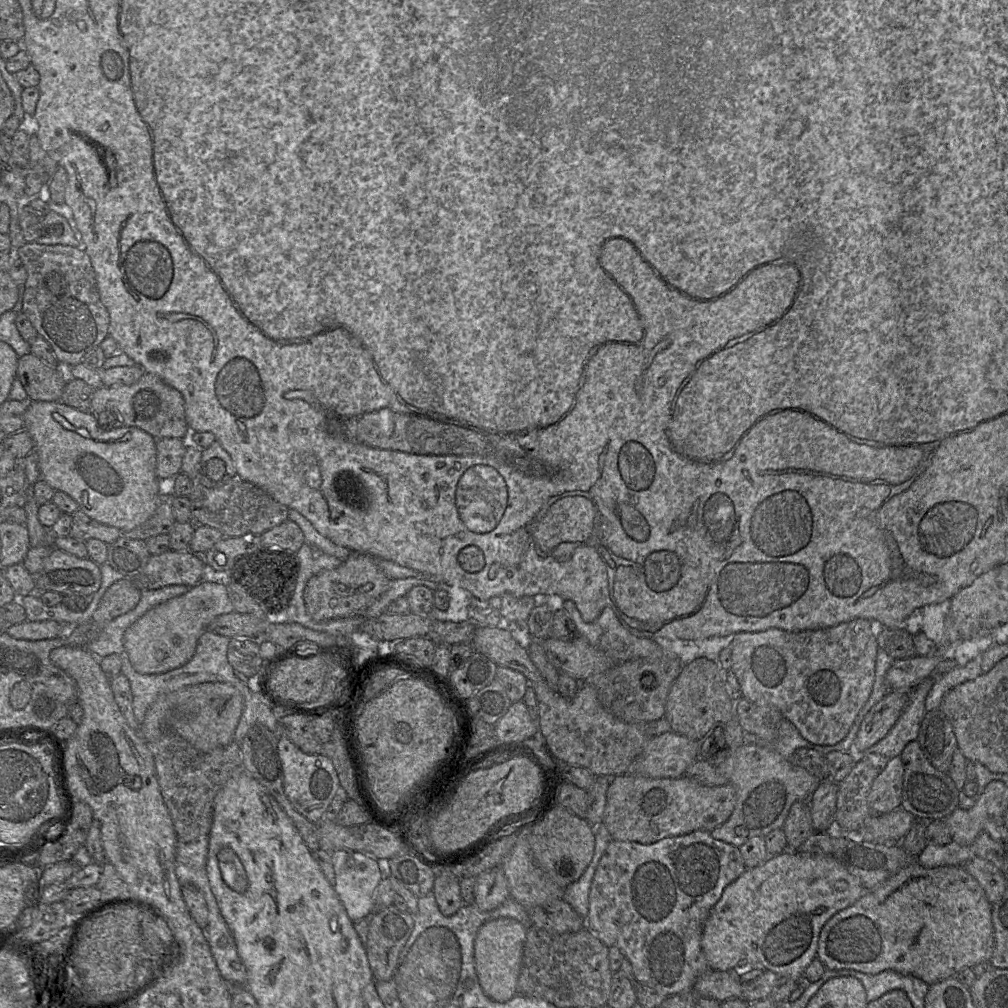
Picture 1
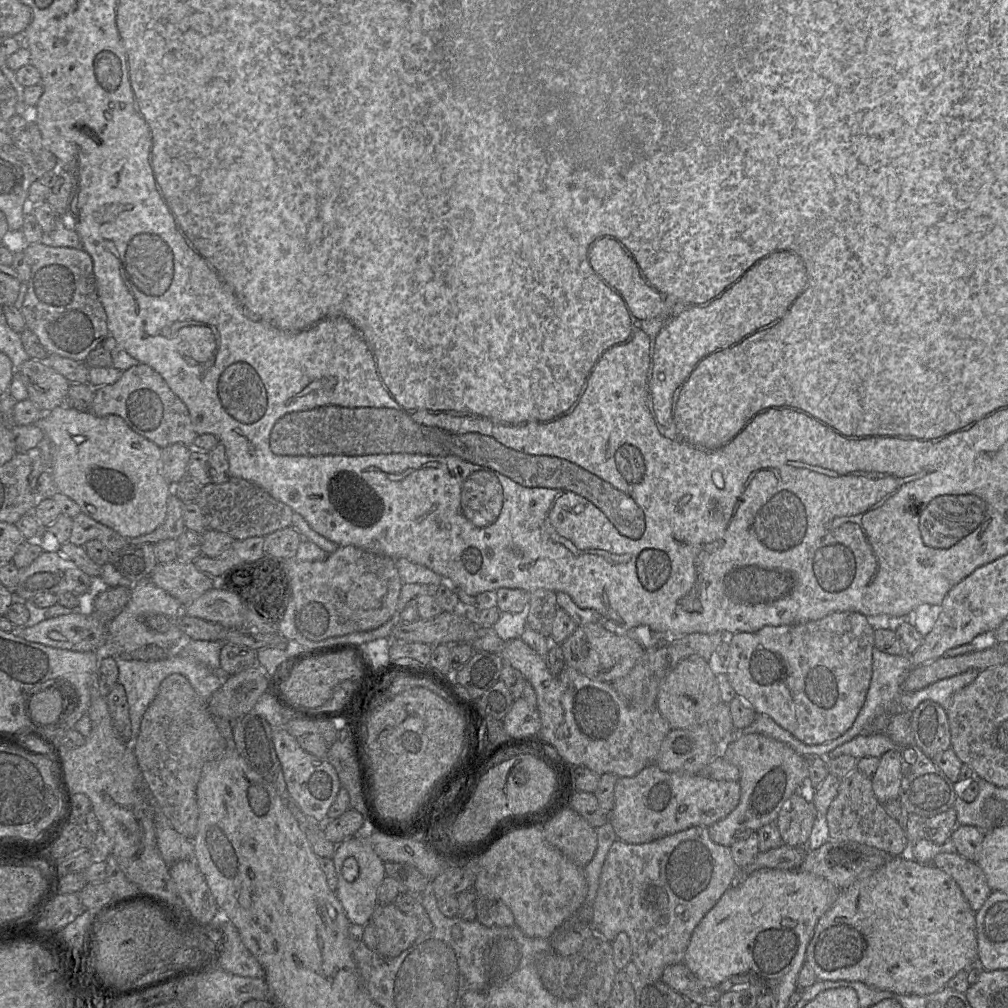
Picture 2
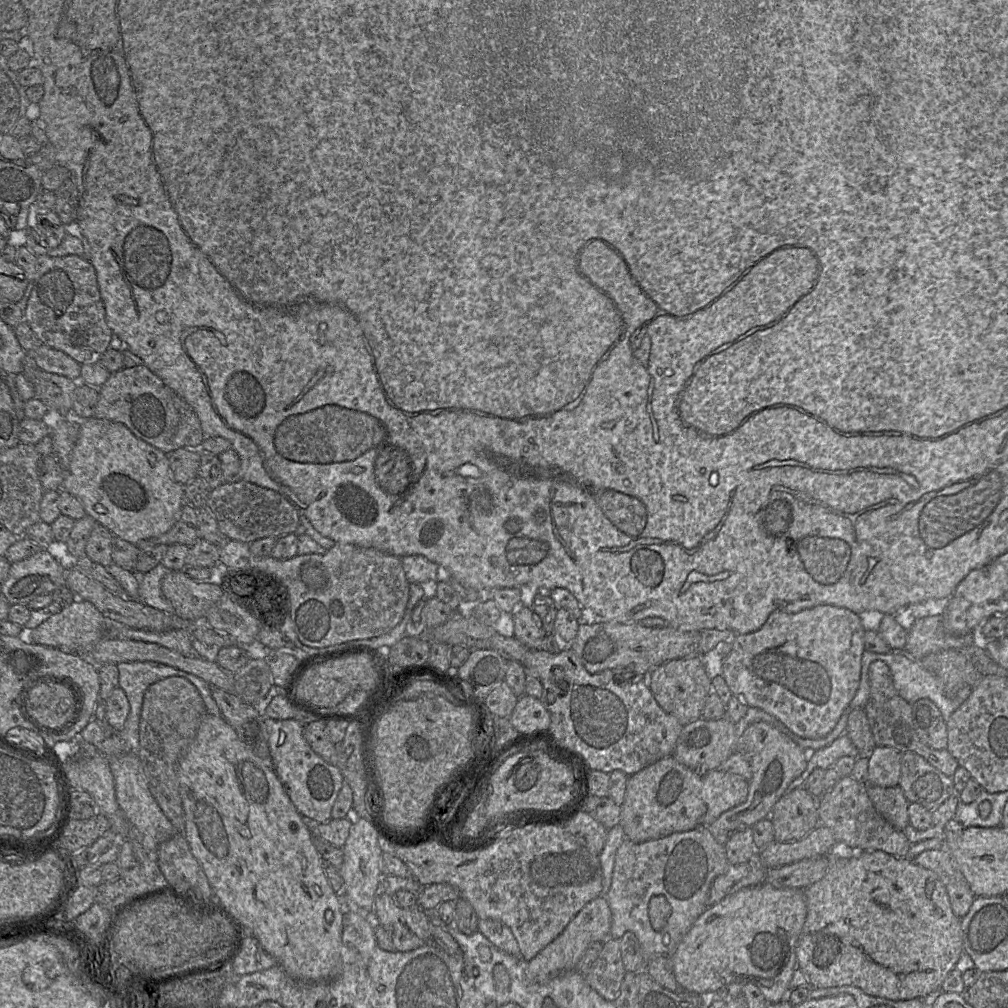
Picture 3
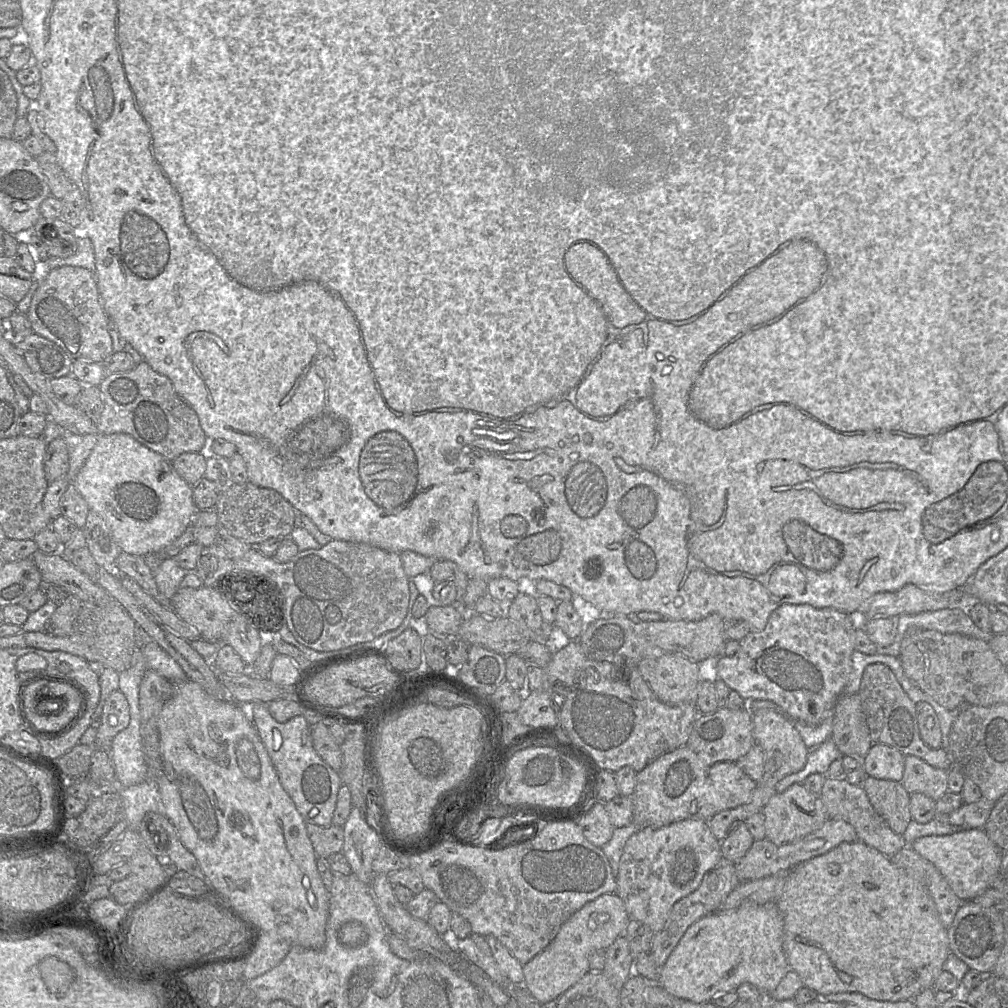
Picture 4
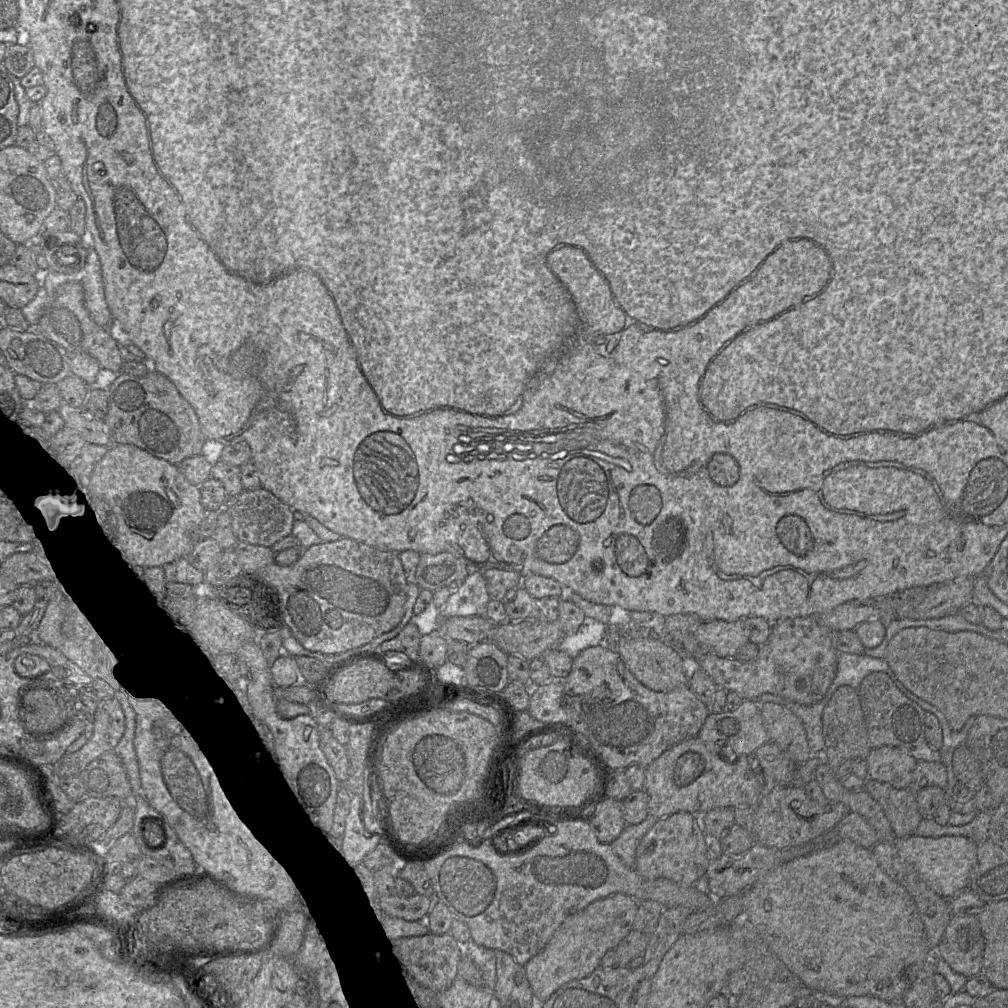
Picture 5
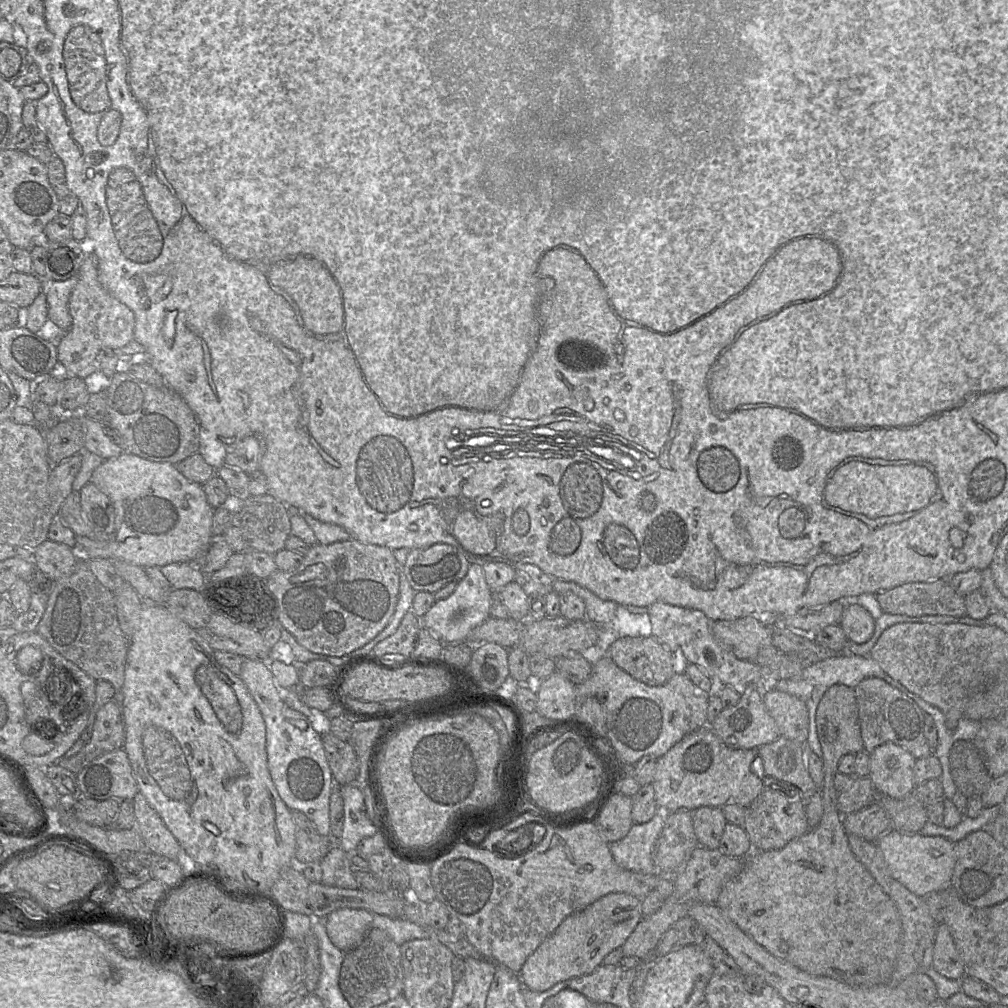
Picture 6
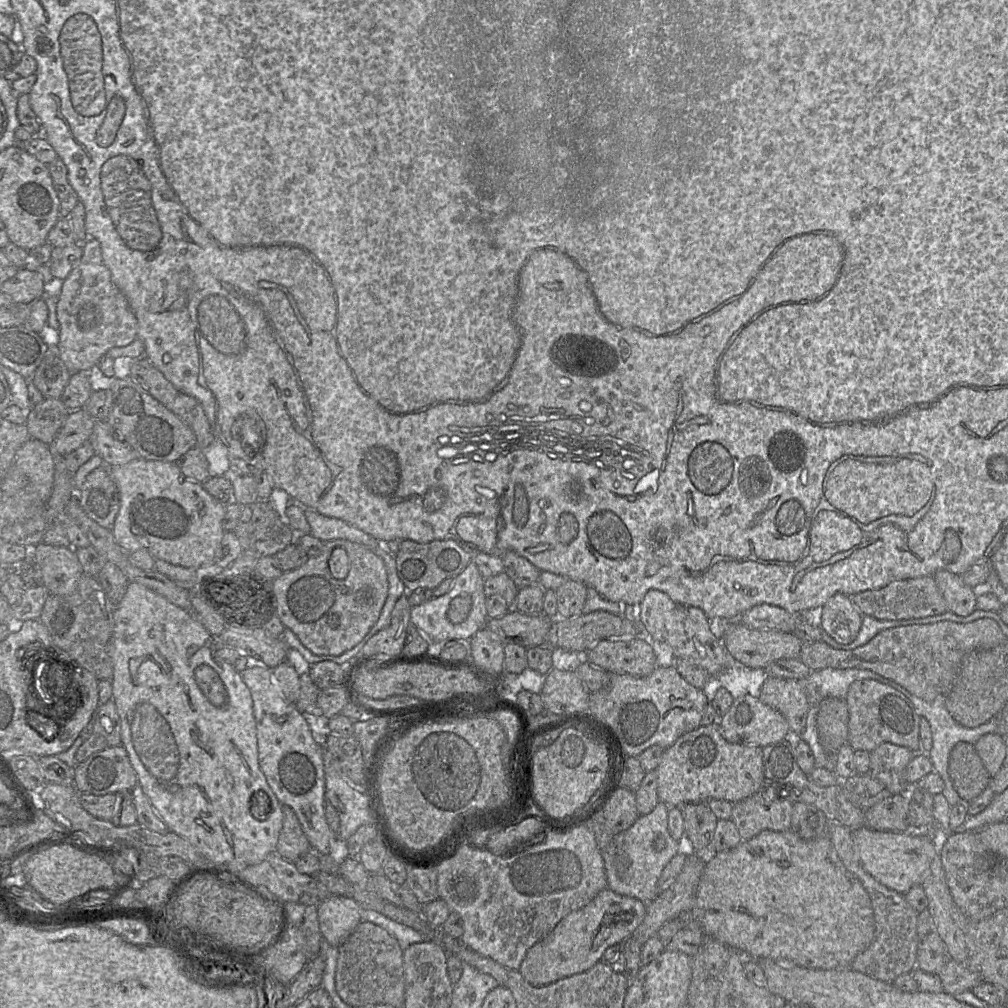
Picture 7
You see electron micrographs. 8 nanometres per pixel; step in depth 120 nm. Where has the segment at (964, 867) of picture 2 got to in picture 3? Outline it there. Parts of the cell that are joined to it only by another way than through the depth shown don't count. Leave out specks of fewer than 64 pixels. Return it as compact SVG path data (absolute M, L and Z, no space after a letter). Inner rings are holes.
M945 848L925 850L913 861L938 875L945 885L954 914L962 919L976 896L950 852Z

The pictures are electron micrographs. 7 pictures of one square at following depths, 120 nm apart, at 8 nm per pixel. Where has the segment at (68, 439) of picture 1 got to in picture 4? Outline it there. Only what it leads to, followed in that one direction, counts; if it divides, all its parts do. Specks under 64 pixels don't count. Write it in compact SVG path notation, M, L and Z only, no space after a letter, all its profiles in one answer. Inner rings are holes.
M98 434L98 441L91 455L76 479L70 483L85 499L89 509L104 519L121 551L131 555L144 557L161 552L192 525L198 512L193 501L193 487L178 475L172 461L150 450L128 434Z

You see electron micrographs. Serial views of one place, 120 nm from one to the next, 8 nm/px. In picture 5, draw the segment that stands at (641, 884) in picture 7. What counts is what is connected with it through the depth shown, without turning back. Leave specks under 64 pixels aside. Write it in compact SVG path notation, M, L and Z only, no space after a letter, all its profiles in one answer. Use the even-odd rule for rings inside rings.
M648 816L639 824L626 825L621 834L610 843L612 851L627 867L634 868L637 845L657 820L655 817Z

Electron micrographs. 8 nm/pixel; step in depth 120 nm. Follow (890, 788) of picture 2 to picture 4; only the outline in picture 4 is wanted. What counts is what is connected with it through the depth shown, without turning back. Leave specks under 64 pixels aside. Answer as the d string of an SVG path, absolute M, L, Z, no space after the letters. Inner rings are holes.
M873 743L863 759L867 776L901 782L904 775L905 756L885 744Z

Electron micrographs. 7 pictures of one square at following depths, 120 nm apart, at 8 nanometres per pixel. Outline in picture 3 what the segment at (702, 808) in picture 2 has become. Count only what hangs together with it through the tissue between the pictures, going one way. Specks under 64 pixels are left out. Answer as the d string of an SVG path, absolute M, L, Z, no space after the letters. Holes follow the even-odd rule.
M670 755L628 776L619 824L625 838L633 842L709 826L723 812L743 803L748 787L748 781L739 775L720 769L696 772Z

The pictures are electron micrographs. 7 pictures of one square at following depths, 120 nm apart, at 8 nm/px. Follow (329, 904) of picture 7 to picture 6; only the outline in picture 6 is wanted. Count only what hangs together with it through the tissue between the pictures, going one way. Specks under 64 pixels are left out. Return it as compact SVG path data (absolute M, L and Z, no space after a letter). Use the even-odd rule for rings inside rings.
M341 908L328 914L324 923L332 944L344 953L354 950L372 928L373 914L364 909Z

